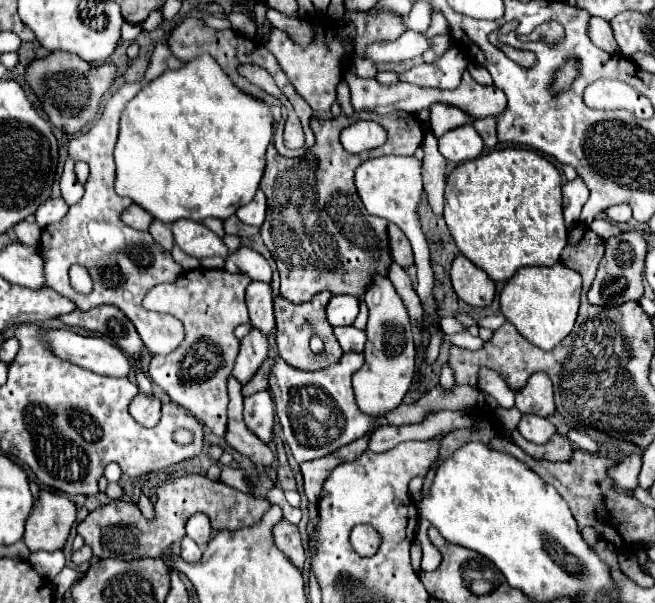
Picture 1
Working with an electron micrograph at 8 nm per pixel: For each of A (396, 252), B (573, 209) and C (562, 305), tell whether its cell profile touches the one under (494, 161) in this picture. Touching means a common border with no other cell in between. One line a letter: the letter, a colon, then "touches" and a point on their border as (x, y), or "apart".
A: apart
B: touches (562, 206)
C: touches (531, 265)

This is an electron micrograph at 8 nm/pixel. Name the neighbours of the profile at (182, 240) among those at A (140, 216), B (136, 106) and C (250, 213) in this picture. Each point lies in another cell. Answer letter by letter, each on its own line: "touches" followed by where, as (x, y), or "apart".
A: apart
B: touches (187, 219)
C: apart

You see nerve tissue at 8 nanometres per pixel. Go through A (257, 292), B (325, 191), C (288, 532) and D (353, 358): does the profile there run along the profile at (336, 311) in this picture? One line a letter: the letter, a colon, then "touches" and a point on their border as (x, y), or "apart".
A: apart
B: touches (347, 294)
C: apart
D: apart

